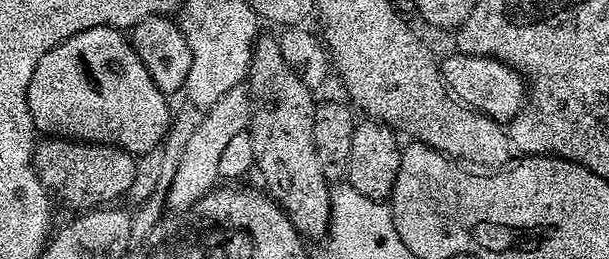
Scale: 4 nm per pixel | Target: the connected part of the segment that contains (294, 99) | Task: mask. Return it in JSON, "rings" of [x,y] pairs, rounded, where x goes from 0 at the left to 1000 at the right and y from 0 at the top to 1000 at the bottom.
{"rings":[[[429,135],[420,158],[420,189],[414,212],[411,239],[411,270],[407,274],[407,305],[404,336],[414,359],[414,544],[417,548],[417,610],[420,614],[419,660],[427,664],[427,680],[433,691],[432,722],[438,730],[448,772],[460,792],[460,807],[466,815],[476,842],[476,857],[483,873],[483,888],[489,888],[489,903],[498,911],[501,931],[514,934],[512,927],[525,927],[524,934],[537,931],[539,892],[545,869],[545,745],[547,714],[540,710],[535,672],[529,672],[529,625],[522,625],[522,579],[516,564],[516,440],[522,413],[522,386],[517,386],[514,344],[502,332],[502,317],[496,317],[496,301],[489,301],[489,286],[483,286],[483,270],[476,270],[476,239],[470,239],[470,224],[463,208],[463,178],[458,151],[450,135]]]}

